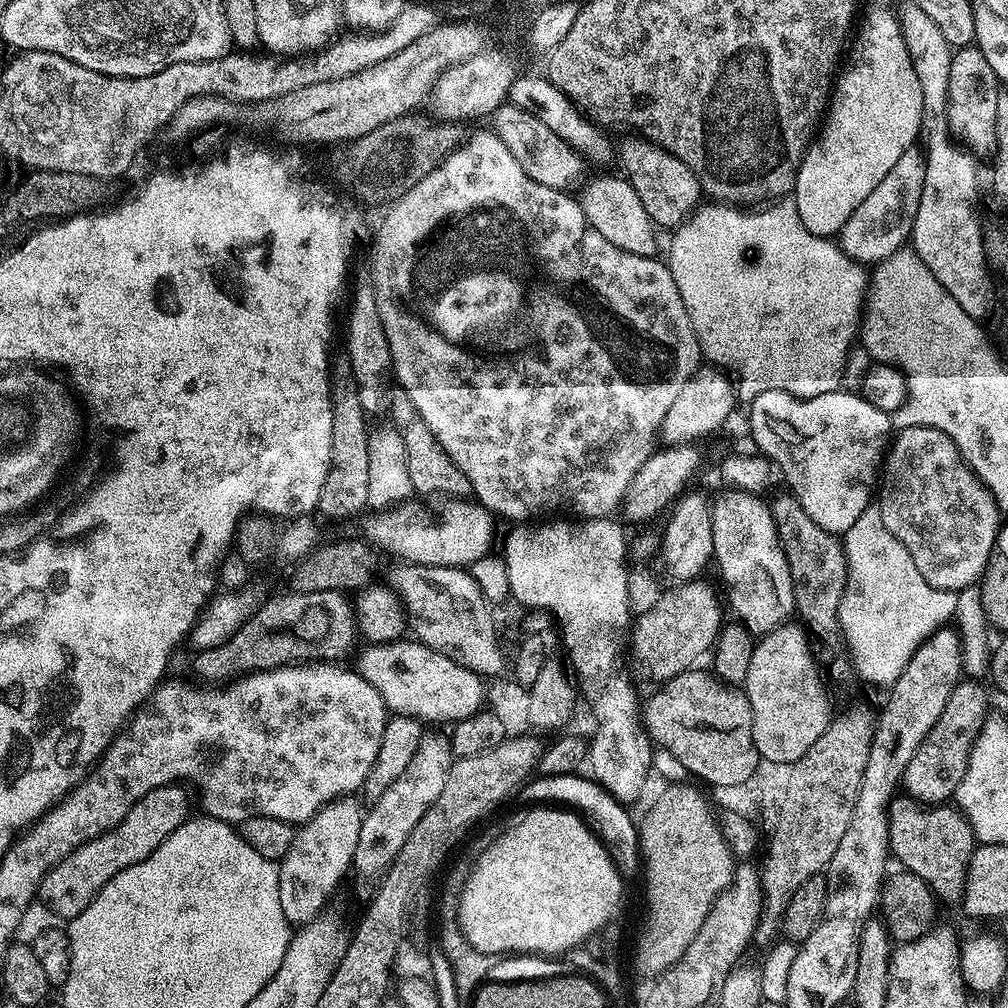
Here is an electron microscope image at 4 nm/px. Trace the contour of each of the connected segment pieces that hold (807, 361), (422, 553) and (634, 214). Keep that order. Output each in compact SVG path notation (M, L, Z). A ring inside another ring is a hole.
M781 199L763 210L741 210L739 207L719 202L707 203L701 203L671 233L673 235L672 245L668 248L668 256L666 255L666 263L674 278L674 286L678 286L678 290L682 294L682 302L686 306L686 314L690 314L690 322L694 326L694 334L700 343L703 359L709 365L719 366L731 373L738 372L740 374L740 382L738 380L736 391L739 399L745 400L745 402L755 400L758 394L762 394L766 390L782 390L786 394L796 396L799 400L809 400L810 398L818 398L820 394L841 391L841 380L844 377L844 366L848 353L857 343L862 323L862 309L870 279L865 265L848 257L840 248L839 243L810 234L810 230L806 230L806 226L802 224L802 218L796 209L795 199Z
M454 498L449 504L436 518L417 509L412 502L377 511L372 514L369 543L379 551L384 550L396 556L395 559L403 563L443 568L469 567L474 561L491 553L496 518L476 500Z
M600 176L597 180L592 180L581 192L578 192L580 209L586 218L586 222L606 242L614 242L622 250L630 254L639 256L656 256L656 233L658 228L646 212L646 206L642 204L642 199L634 190L630 181L619 176Z

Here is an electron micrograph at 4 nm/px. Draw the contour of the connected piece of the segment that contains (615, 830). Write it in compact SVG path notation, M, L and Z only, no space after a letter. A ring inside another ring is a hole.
M568 773L535 777L519 789L518 797L520 796L524 802L530 802L529 804L557 804L570 807L585 817L590 816L597 823L594 823L594 831L607 850L616 872L621 879L628 880L635 873L637 875L642 866L637 823L628 814L629 809L610 795L594 778L588 776L584 778L580 775Z

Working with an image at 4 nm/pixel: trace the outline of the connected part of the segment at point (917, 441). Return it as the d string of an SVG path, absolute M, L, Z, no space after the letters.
M914 426L913 428L899 429L895 433L882 465L882 483L878 488L878 507L882 522L886 522L886 530L890 530L890 534L894 534L894 538L898 538L902 542L902 546L906 546L906 550L910 550L910 558L914 558L914 566L918 566L918 574L922 574L922 578L926 578L926 582L930 582L930 586L934 586L938 590L957 593L962 588L973 587L983 576L988 560L997 547L997 536L1002 525L1002 518L1000 518L1002 509L988 485L976 475L976 471L961 456L955 441L951 440L942 430Z

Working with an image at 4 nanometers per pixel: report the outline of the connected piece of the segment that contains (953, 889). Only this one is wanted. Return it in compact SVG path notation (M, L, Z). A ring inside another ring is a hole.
M897 798L888 807L888 847L891 855L895 859L897 856L907 871L926 881L941 901L959 901L964 894L968 863L978 841L963 812L955 807L925 806L919 800Z

